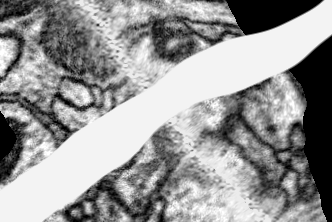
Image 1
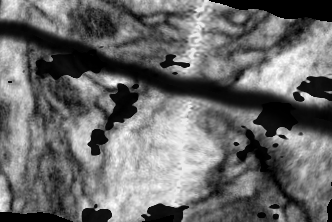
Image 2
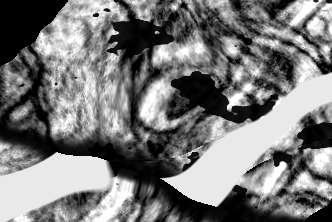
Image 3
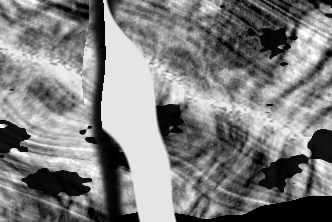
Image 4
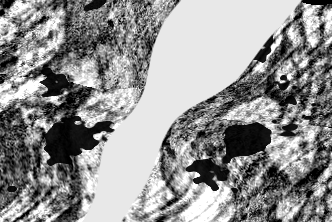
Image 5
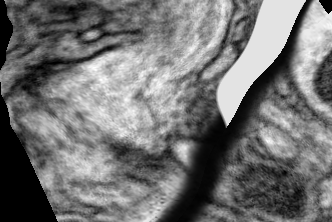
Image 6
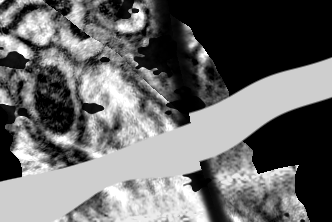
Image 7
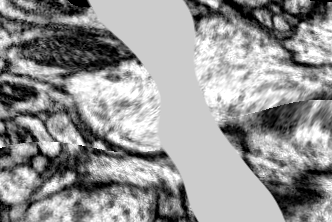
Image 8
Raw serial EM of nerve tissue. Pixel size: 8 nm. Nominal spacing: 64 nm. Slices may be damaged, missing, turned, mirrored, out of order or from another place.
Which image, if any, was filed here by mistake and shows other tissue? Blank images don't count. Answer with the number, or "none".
5

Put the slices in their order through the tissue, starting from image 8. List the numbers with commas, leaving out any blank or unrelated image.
8, 7, 2, 3, 6, 4, 1

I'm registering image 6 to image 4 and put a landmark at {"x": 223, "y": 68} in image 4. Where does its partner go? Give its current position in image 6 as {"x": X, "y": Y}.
{"x": 224, "y": 185}

